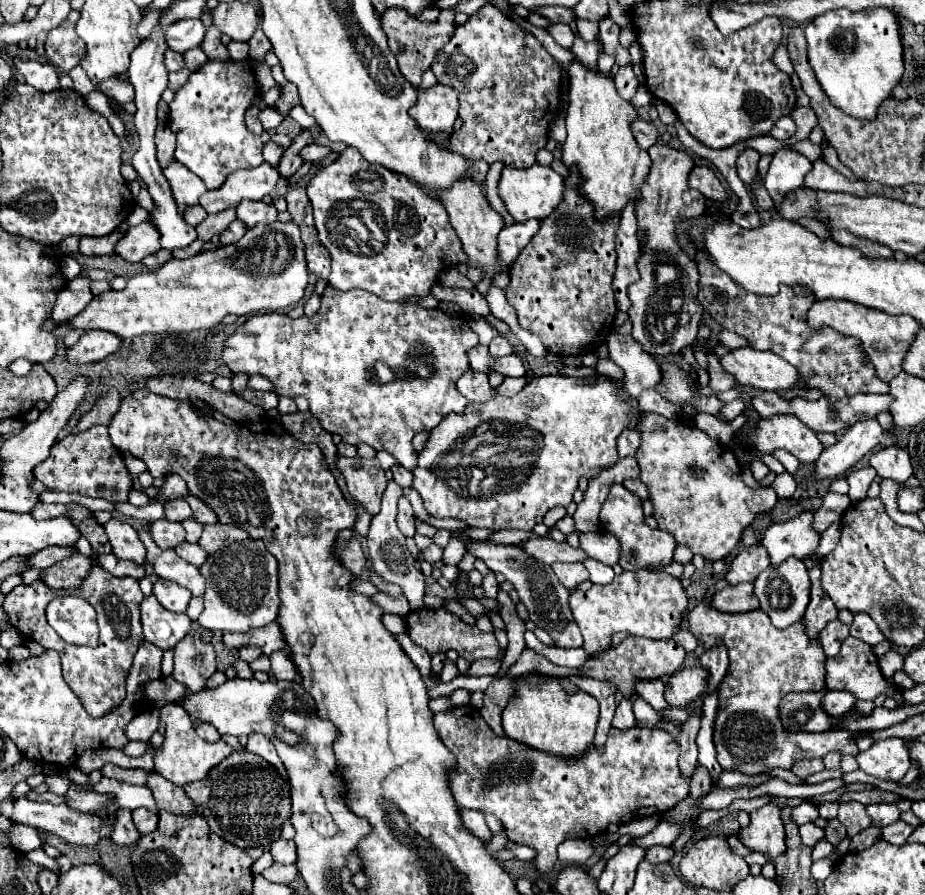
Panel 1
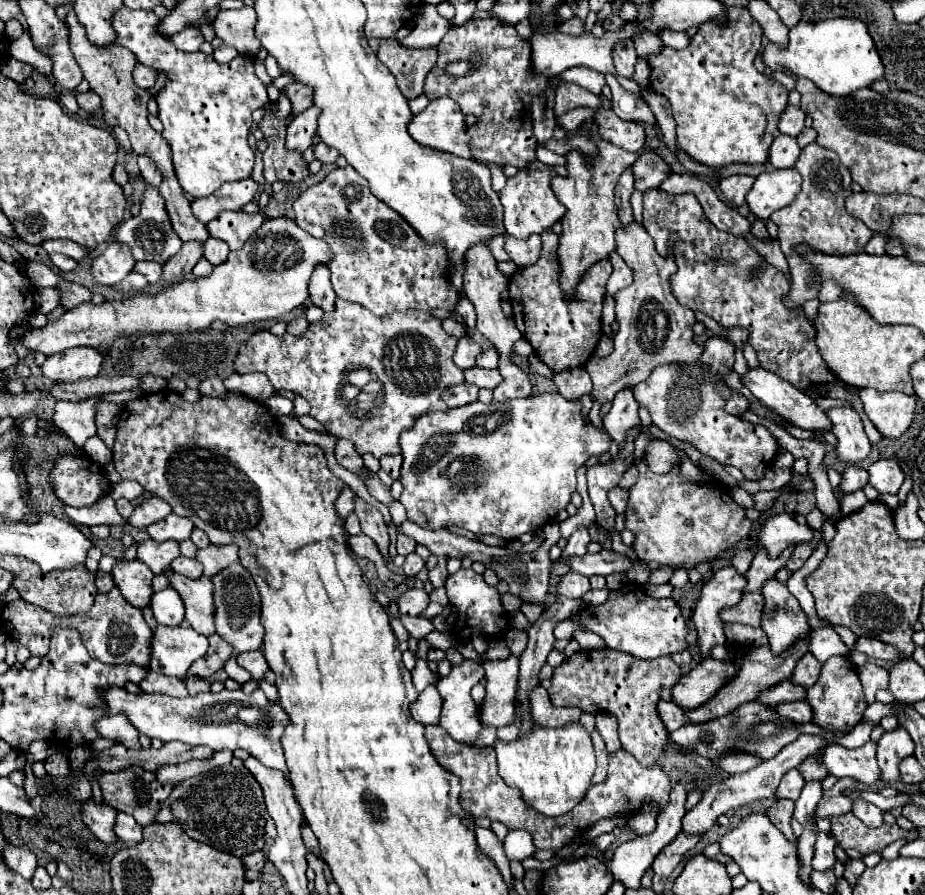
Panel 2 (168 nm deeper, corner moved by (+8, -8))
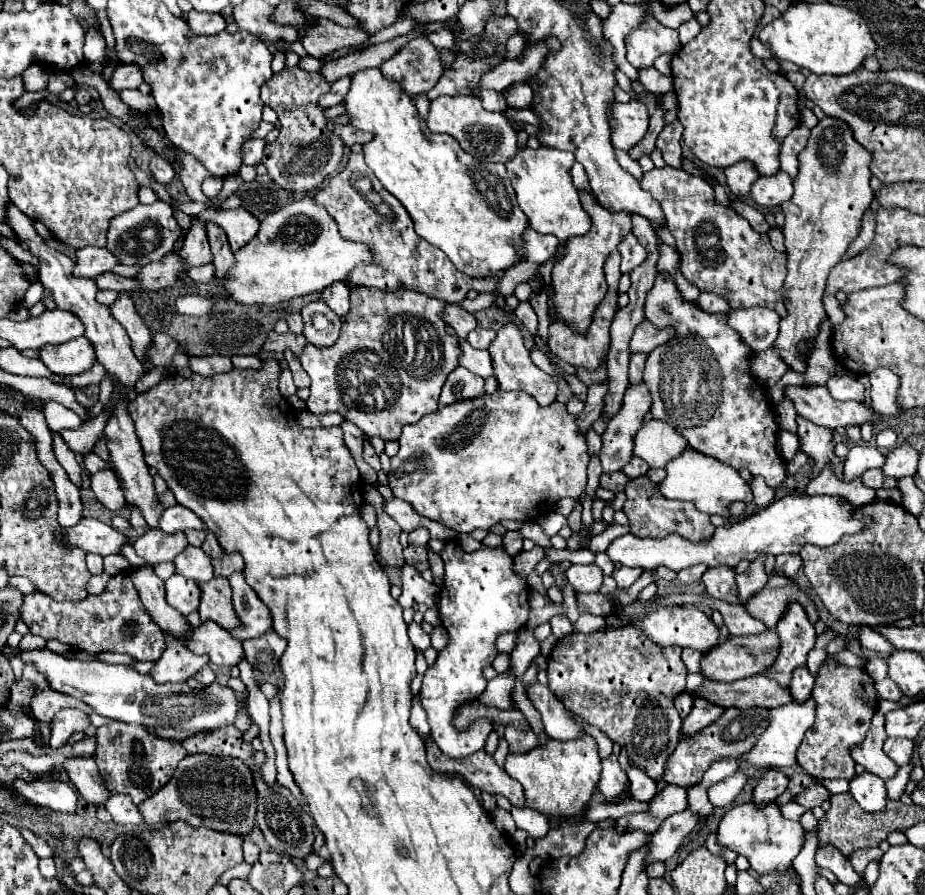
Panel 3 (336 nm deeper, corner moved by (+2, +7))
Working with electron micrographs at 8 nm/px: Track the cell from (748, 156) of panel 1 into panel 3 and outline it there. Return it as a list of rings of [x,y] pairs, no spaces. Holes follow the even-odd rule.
[[[738,162],[738,164],[730,166],[730,168],[726,168],[724,174],[726,174],[728,188],[736,196],[748,194],[750,192],[750,186],[758,178],[758,170],[754,170],[754,164],[750,164],[750,162]]]

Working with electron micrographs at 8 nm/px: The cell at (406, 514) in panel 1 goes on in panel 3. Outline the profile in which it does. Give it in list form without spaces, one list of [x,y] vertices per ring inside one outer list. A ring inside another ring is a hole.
[[[416,528],[416,530],[412,530],[408,534],[408,542],[410,544],[422,544],[422,546],[426,546],[428,540],[430,540],[430,534],[428,534],[426,528]]]

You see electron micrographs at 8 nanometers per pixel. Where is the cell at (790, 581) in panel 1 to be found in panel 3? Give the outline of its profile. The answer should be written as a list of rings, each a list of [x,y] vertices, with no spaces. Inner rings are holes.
[[[792,600],[778,620],[774,632],[780,638],[780,652],[766,676],[782,686],[788,686],[794,668],[806,664],[806,656],[816,642],[816,630],[806,610],[798,604],[798,600]]]

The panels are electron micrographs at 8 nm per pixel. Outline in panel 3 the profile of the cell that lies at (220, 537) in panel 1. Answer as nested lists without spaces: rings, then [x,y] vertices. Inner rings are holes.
[[[224,552],[222,560],[212,560],[212,566],[214,566],[214,576],[228,578],[230,572],[242,570],[244,562],[242,562],[242,556],[238,556],[238,552],[234,552],[234,556],[226,556],[226,552]]]

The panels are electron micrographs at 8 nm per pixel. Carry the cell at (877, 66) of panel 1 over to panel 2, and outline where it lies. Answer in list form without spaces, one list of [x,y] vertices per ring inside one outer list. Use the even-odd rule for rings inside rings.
[[[838,17],[818,23],[800,21],[788,33],[788,45],[778,47],[768,43],[762,51],[762,61],[772,71],[790,71],[792,75],[810,79],[828,95],[846,97],[862,87],[870,87],[872,81],[884,77],[884,65],[880,63],[878,51],[868,35],[866,25],[860,19]]]

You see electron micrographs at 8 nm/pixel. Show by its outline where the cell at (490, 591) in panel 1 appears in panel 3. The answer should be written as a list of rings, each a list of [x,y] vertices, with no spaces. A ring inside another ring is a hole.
[[[514,530],[514,532],[506,532],[504,540],[502,540],[502,548],[506,550],[506,554],[516,556],[522,550],[522,536]]]

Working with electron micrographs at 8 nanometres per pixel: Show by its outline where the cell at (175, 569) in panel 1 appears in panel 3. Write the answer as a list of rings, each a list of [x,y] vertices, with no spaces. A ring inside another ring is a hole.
[[[214,576],[210,582],[206,584],[198,584],[200,586],[200,618],[202,620],[214,620],[216,624],[220,624],[226,630],[236,628],[238,616],[232,608],[232,590],[226,578],[222,576]]]

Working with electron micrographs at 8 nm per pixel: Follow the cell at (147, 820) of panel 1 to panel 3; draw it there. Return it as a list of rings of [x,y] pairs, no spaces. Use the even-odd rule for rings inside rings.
[[[120,794],[110,796],[110,800],[106,802],[106,810],[112,814],[112,820],[116,824],[144,824],[142,814],[138,812],[130,796],[120,796]]]

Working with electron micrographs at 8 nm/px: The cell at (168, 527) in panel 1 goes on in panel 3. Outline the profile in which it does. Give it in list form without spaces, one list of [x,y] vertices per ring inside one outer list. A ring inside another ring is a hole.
[[[148,530],[136,542],[136,554],[146,560],[146,564],[160,564],[166,560],[174,560],[178,552],[188,546],[186,536],[182,532],[166,534],[162,530]]]

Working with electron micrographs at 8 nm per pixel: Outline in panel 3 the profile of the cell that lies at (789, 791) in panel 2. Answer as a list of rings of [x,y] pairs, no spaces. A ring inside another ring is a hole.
[[[768,770],[756,784],[754,788],[754,804],[766,804],[766,802],[774,802],[788,786],[788,776],[784,772],[778,770]]]

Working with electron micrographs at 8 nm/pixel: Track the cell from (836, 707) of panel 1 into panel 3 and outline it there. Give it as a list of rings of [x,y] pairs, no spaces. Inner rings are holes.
[[[764,674],[728,682],[728,684],[704,680],[704,684],[694,694],[714,704],[720,704],[724,708],[730,708],[730,706],[778,708],[790,702],[790,688],[778,688],[778,684],[774,684],[774,680],[768,680]]]

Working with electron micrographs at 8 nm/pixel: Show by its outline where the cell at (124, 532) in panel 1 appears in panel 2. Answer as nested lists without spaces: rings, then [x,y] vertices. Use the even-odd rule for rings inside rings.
[[[120,559],[116,561],[114,569],[112,569],[112,577],[116,587],[120,589],[120,593],[124,595],[124,599],[128,599],[128,603],[136,609],[144,609],[150,605],[150,597],[152,597],[152,577],[154,573],[148,571],[148,567],[144,567],[144,563],[140,563],[138,559],[134,561],[126,561]]]

